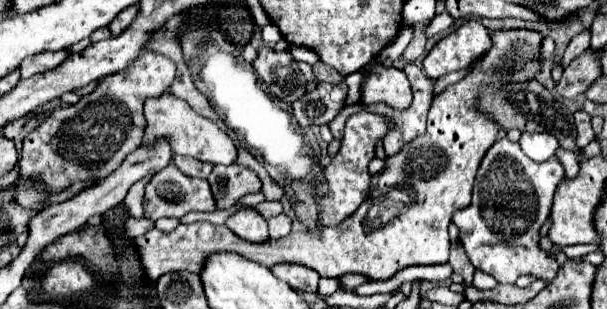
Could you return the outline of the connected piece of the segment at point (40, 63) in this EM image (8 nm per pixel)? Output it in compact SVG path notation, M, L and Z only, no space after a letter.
M41 52L37 56L29 56L27 60L23 60L21 64L21 78L31 78L35 74L41 74L41 72L47 72L47 70L53 70L57 68L65 58L69 56L69 52Z

